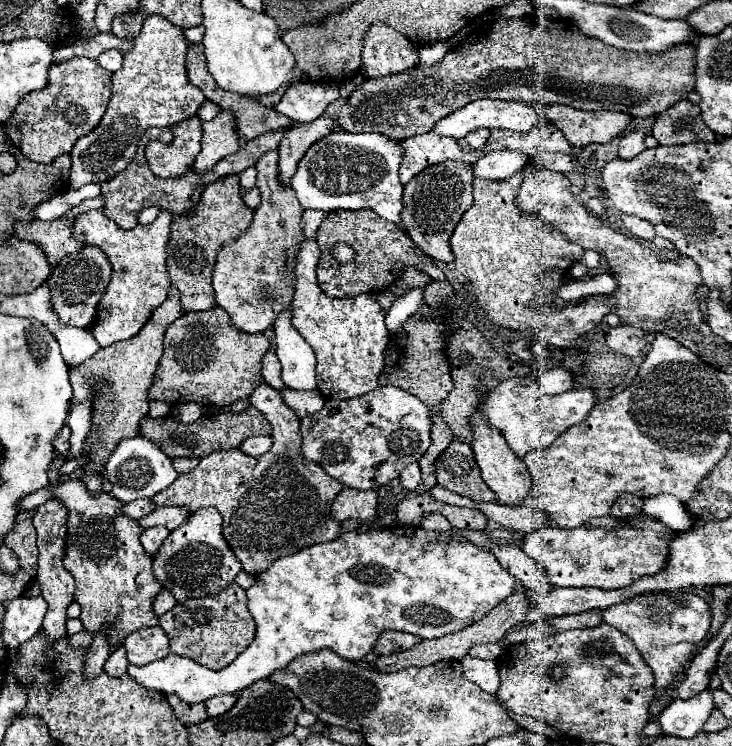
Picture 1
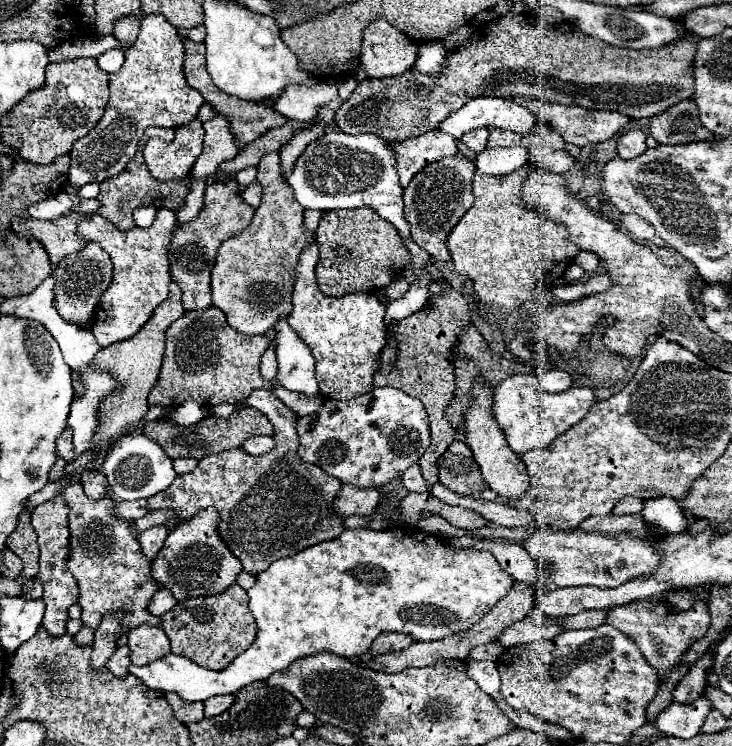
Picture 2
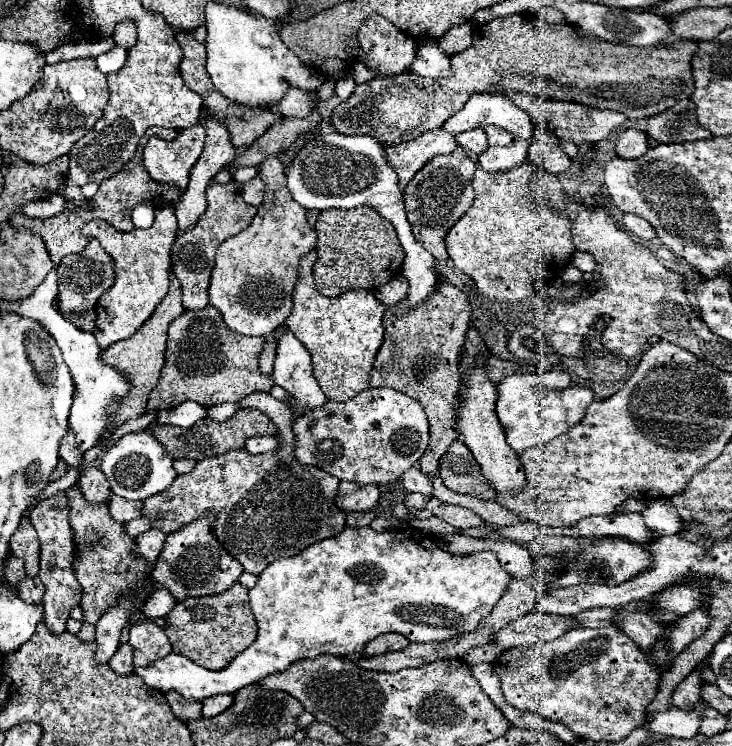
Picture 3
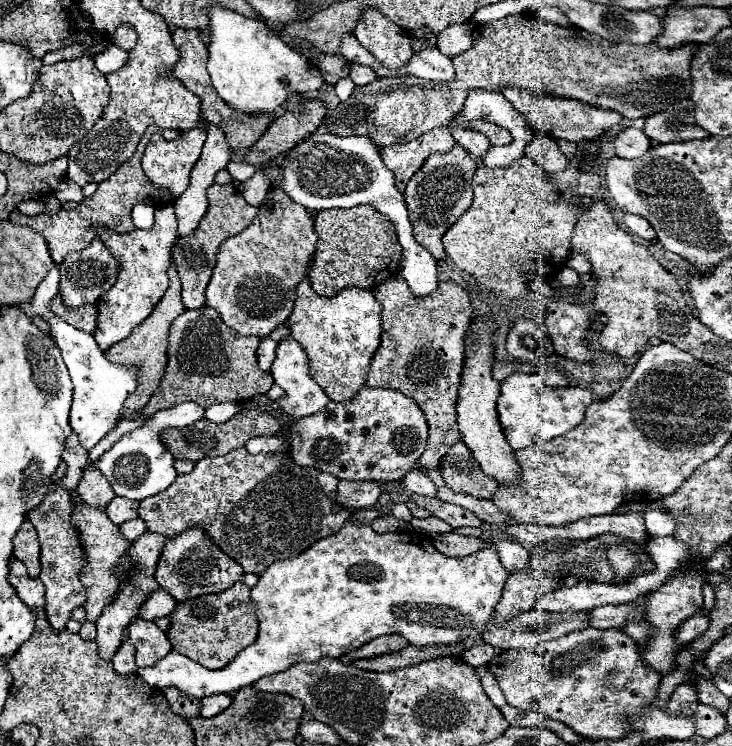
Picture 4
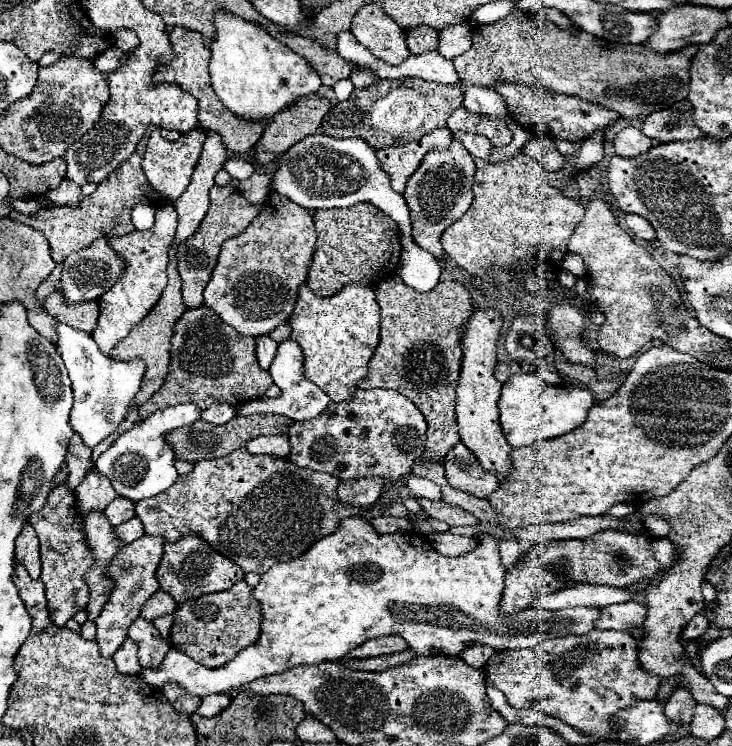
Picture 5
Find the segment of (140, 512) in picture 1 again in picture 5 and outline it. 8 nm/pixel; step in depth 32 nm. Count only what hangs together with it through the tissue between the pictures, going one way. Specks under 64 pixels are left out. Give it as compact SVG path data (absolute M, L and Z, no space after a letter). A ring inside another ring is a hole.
M118 496L114 502L110 502L110 504L106 506L104 514L108 516L110 524L118 526L118 524L122 524L122 522L126 522L126 520L130 520L130 518L136 516L134 506L136 506L136 504L134 504L132 500L128 500L128 498L120 498L120 496Z

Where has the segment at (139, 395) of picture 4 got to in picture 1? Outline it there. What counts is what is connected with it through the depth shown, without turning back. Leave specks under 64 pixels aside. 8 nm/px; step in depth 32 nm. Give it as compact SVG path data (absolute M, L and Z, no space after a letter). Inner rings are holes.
M170 288L166 300L152 312L150 320L144 324L142 332L138 332L132 340L116 342L106 348L100 348L92 360L80 364L80 368L70 368L70 384L72 384L72 400L70 404L78 404L88 400L88 392L92 386L88 380L96 376L98 380L108 380L108 388L96 396L96 408L92 408L92 436L88 436L88 444L84 444L84 452L80 452L86 460L84 474L102 474L106 464L116 450L116 446L132 436L138 436L138 420L148 412L148 386L156 372L156 364L162 356L162 340L166 328L184 314L180 306L180 294L176 288Z

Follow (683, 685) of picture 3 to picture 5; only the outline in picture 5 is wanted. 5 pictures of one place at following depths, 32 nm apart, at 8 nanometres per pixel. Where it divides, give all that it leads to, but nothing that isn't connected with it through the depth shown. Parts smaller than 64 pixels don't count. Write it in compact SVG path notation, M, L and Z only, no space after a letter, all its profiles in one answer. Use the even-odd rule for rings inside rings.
M676 688L664 706L664 714L670 720L690 722L694 716L694 708L696 708L696 700L692 700L692 696L688 696L686 688Z

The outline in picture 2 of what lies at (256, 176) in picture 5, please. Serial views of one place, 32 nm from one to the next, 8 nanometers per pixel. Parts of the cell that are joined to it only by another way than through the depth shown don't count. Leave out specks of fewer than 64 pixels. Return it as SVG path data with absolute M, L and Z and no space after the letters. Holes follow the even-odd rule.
M254 181L254 184L245 188L245 191L242 193L242 197L245 202L257 208L262 199L262 187L258 182Z

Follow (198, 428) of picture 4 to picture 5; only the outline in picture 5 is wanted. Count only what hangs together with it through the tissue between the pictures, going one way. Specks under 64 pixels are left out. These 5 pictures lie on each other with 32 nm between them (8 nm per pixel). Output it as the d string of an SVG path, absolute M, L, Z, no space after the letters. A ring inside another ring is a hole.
M236 414L230 422L226 424L210 424L206 420L196 420L194 424L190 426L184 426L184 428L176 428L172 432L168 432L166 440L168 444L172 446L174 450L174 456L180 458L180 460L188 460L188 462L200 462L200 460L206 460L206 458L220 458L220 456L226 456L242 446L246 446L248 440L252 438L258 438L258 436L270 436L270 434L286 434L288 428L290 428L292 420L288 420L286 416L242 416L242 414Z

